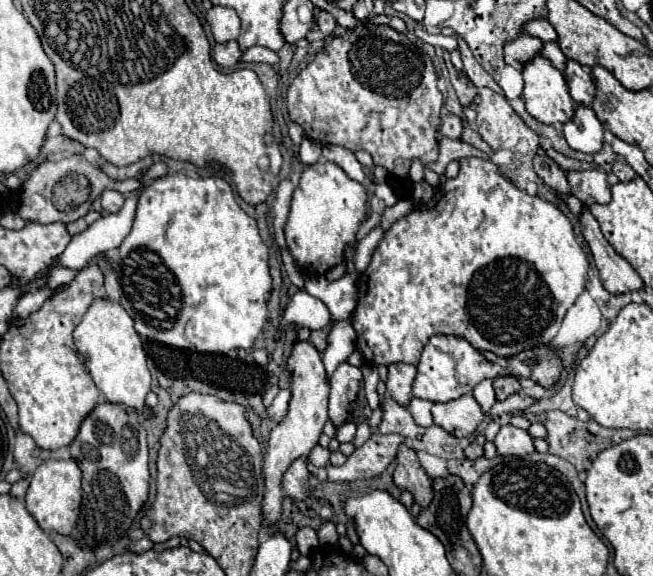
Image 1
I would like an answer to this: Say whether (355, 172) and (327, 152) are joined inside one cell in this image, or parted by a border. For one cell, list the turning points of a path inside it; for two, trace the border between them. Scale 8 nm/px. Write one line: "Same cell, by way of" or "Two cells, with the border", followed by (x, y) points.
Same cell, by way of (346, 155)

